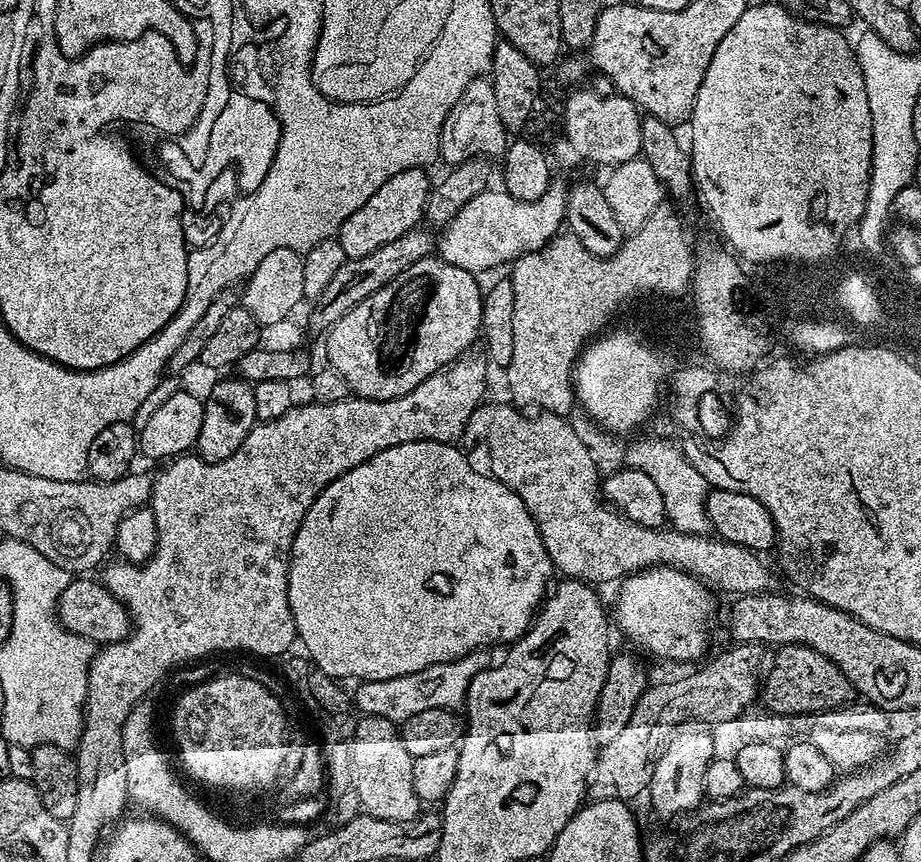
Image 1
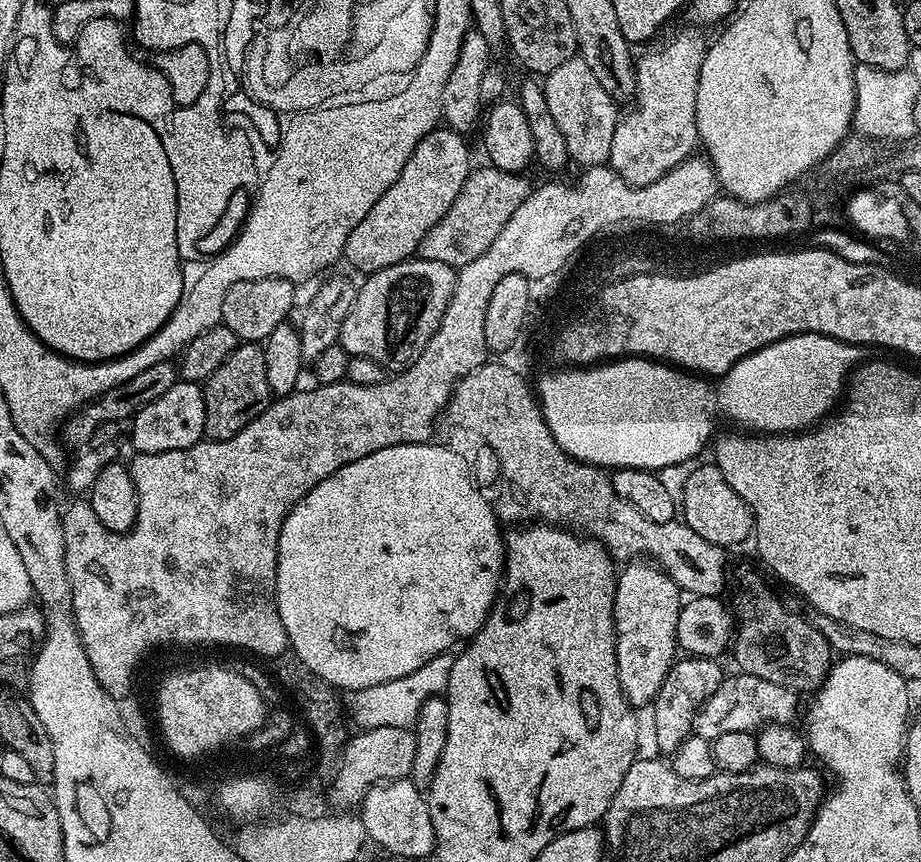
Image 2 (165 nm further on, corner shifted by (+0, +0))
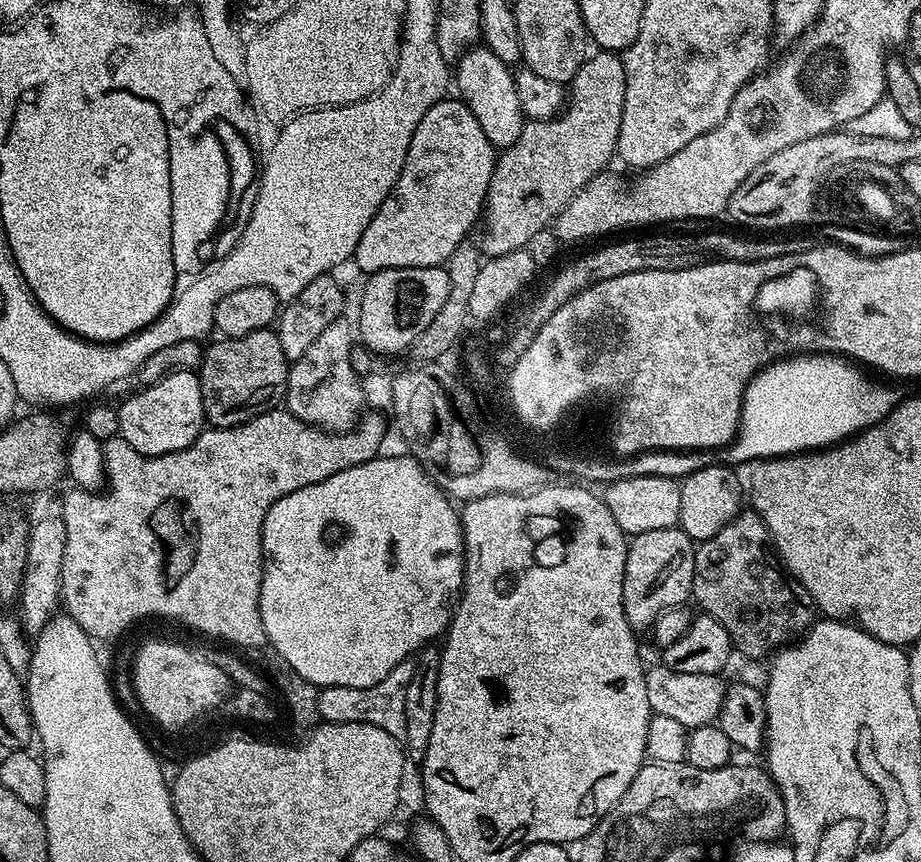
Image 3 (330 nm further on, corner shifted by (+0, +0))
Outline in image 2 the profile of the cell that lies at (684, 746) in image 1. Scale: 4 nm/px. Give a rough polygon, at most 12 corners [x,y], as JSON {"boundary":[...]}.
{"boundary":[[685,655],[650,705],[665,754],[693,735],[697,708],[726,675],[719,659]]}

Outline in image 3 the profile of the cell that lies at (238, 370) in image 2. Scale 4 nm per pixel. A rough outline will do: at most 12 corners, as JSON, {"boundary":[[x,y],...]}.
{"boundary":[[271,327],[204,348],[204,418],[232,428],[285,399]]}

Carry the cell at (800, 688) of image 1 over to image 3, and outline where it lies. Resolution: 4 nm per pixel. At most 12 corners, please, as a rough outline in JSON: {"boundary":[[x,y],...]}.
{"boundary":[[740,511],[699,541],[691,599],[767,657],[818,616]]}

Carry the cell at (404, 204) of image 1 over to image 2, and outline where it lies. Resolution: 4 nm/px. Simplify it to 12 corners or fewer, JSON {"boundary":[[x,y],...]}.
{"boundary":[[437,126],[350,230],[363,274],[413,259],[474,167]]}

